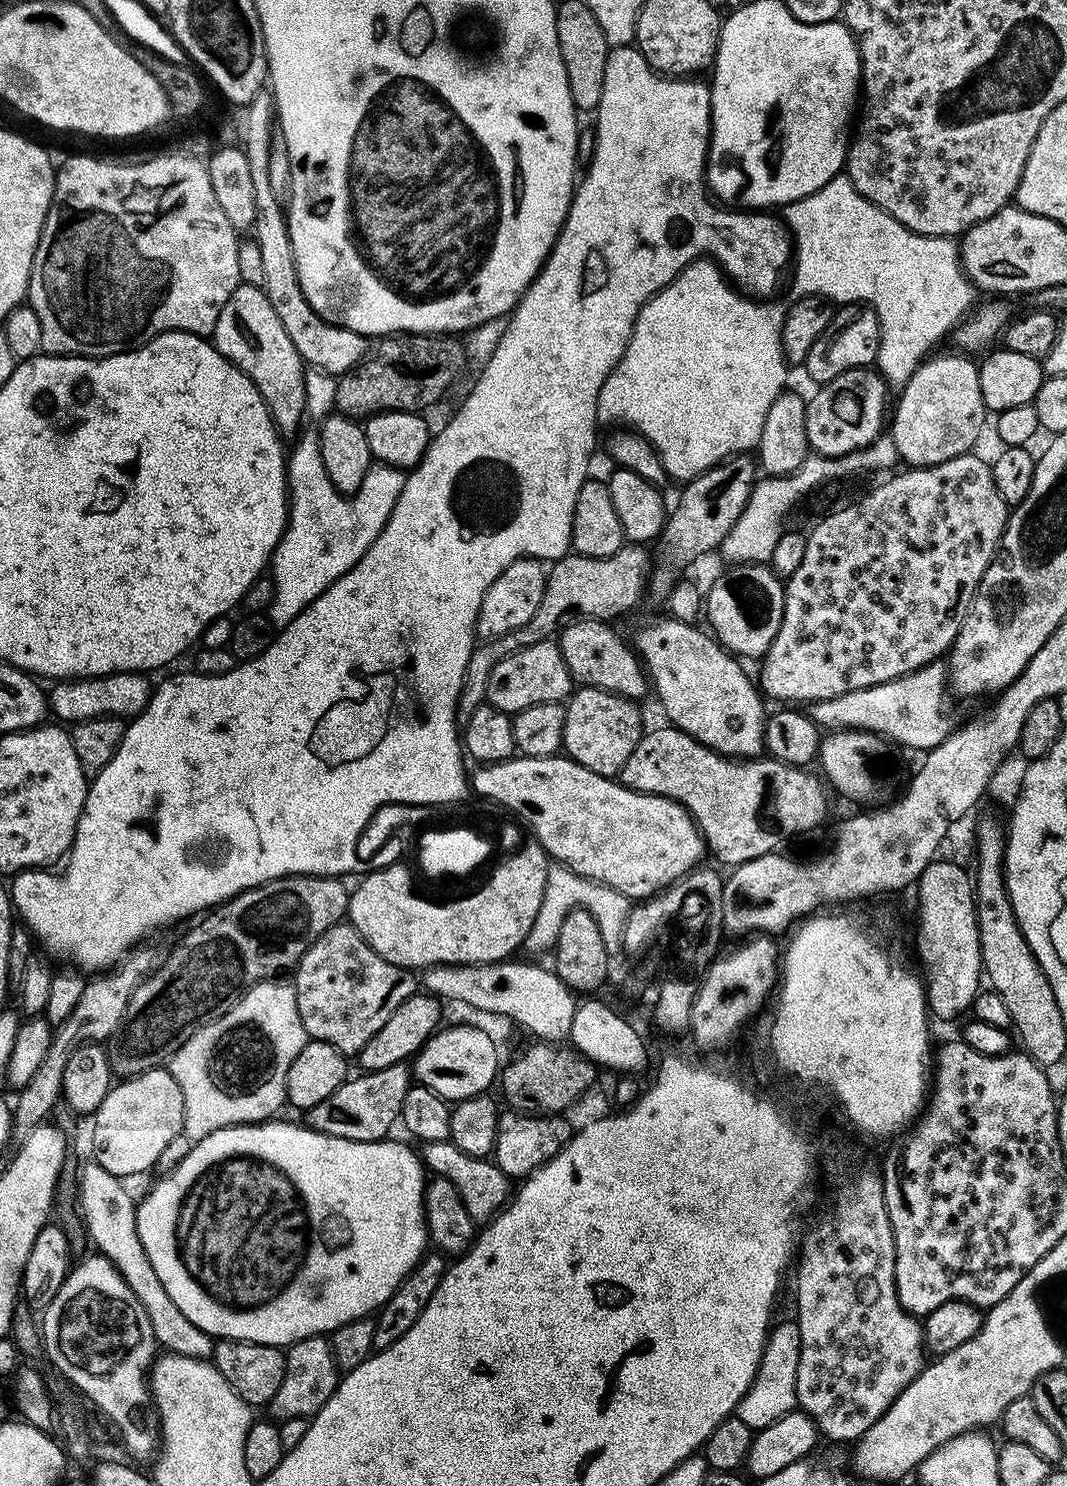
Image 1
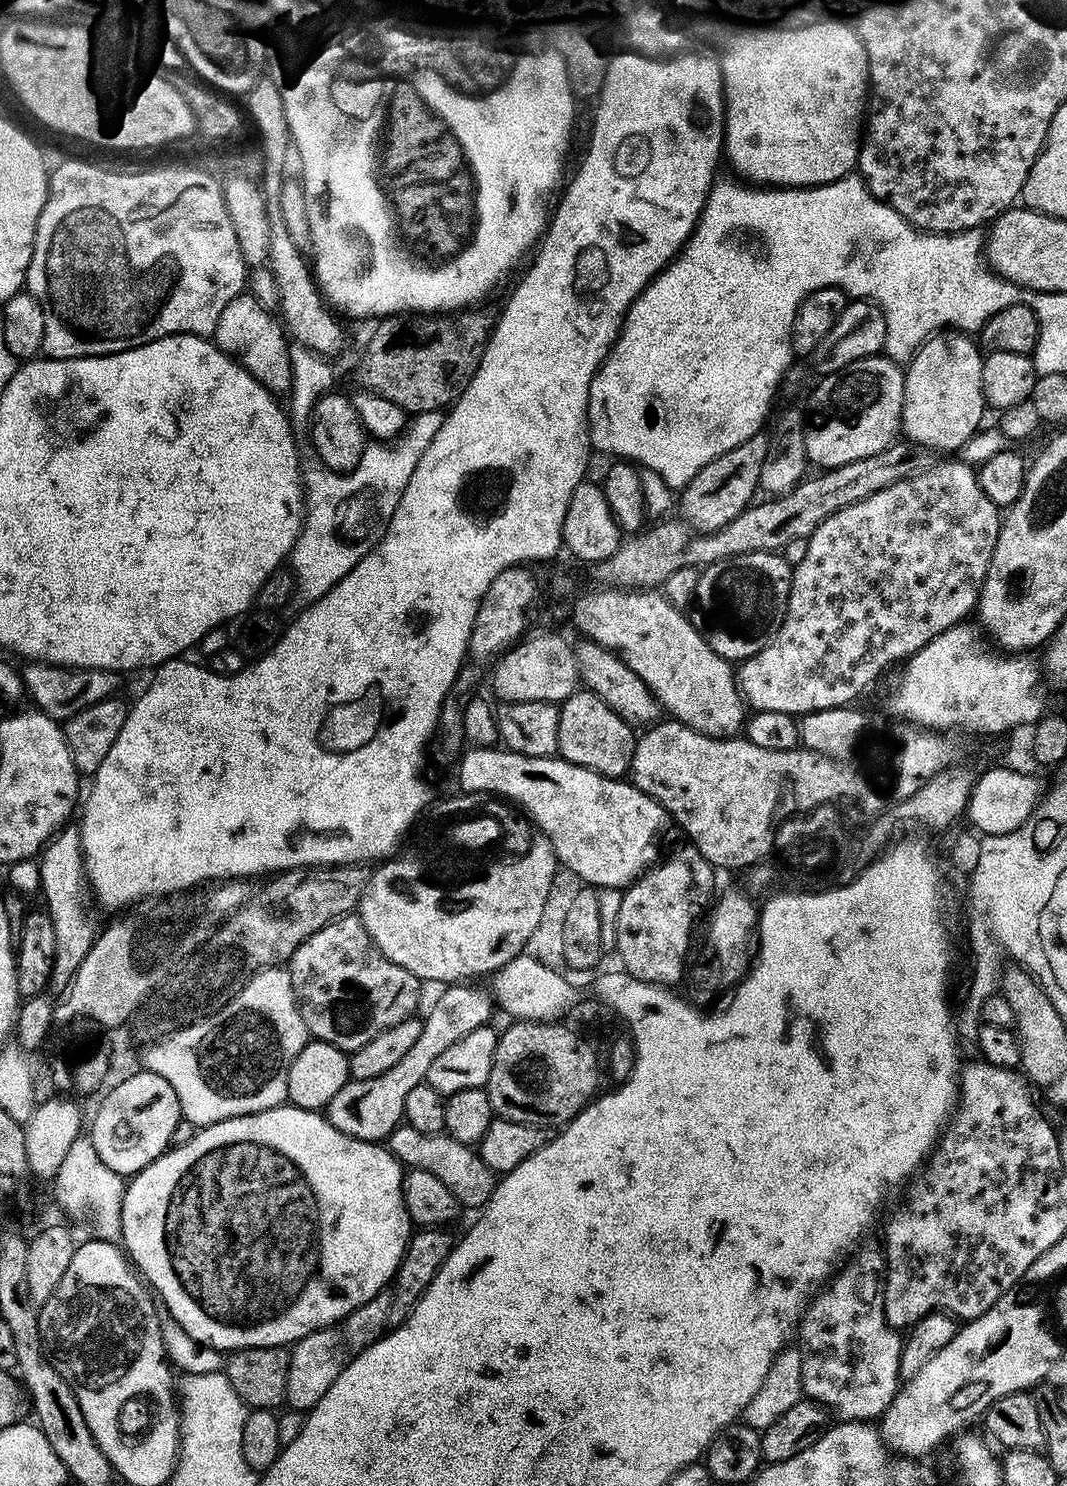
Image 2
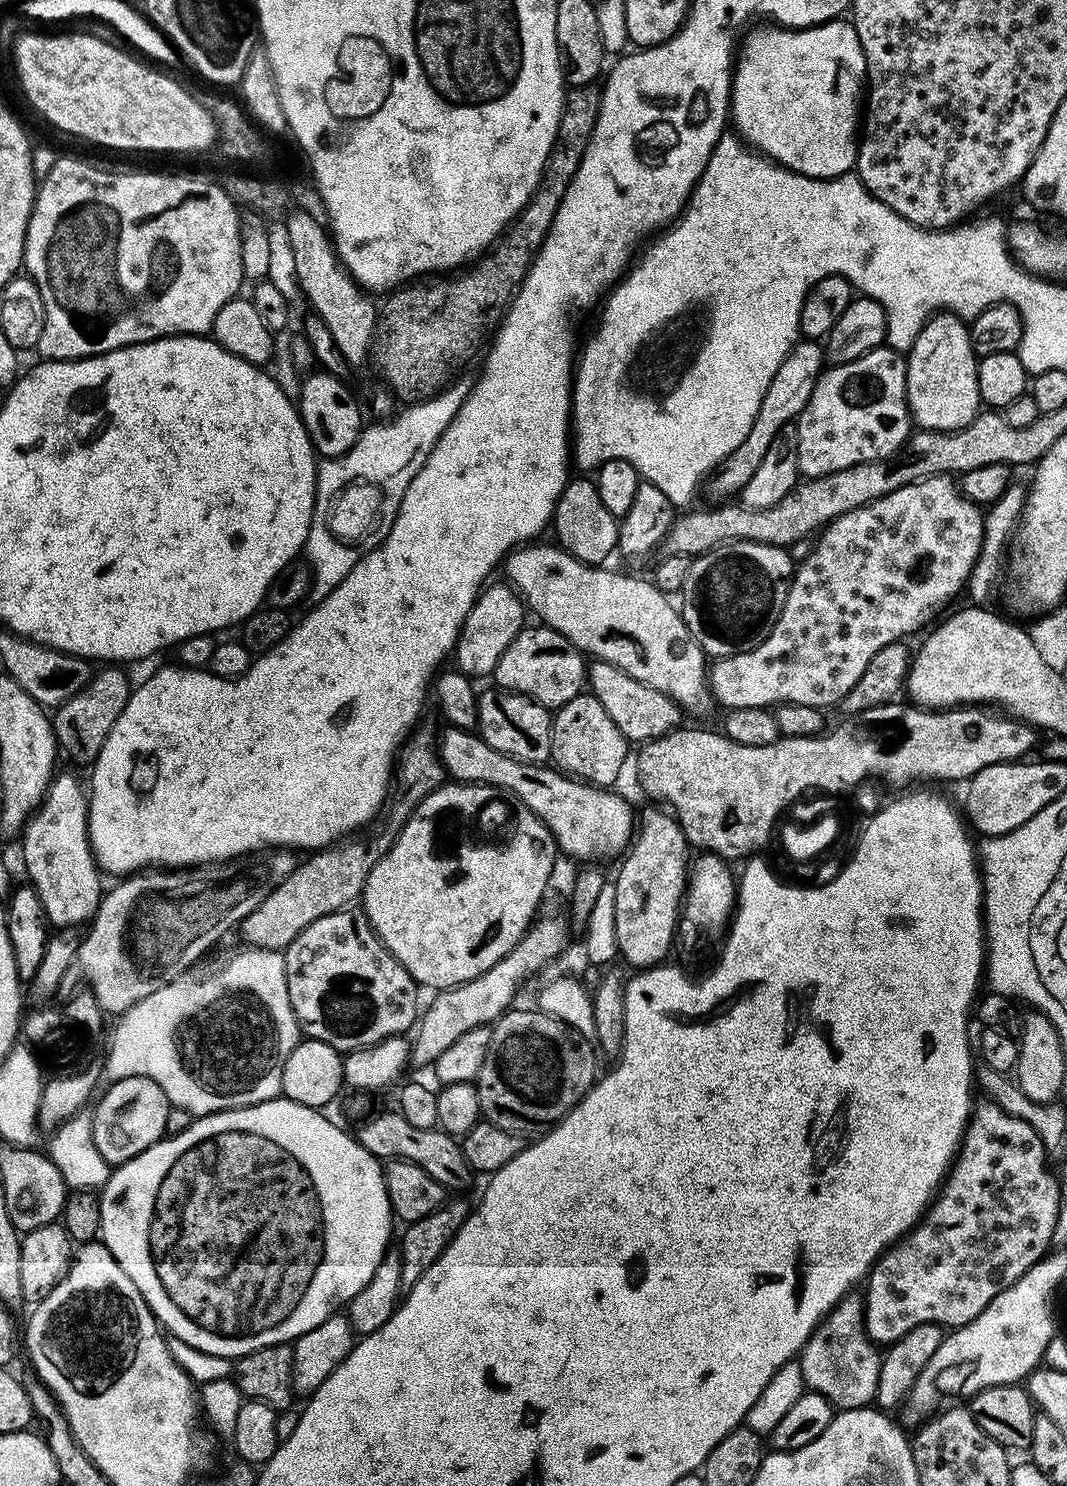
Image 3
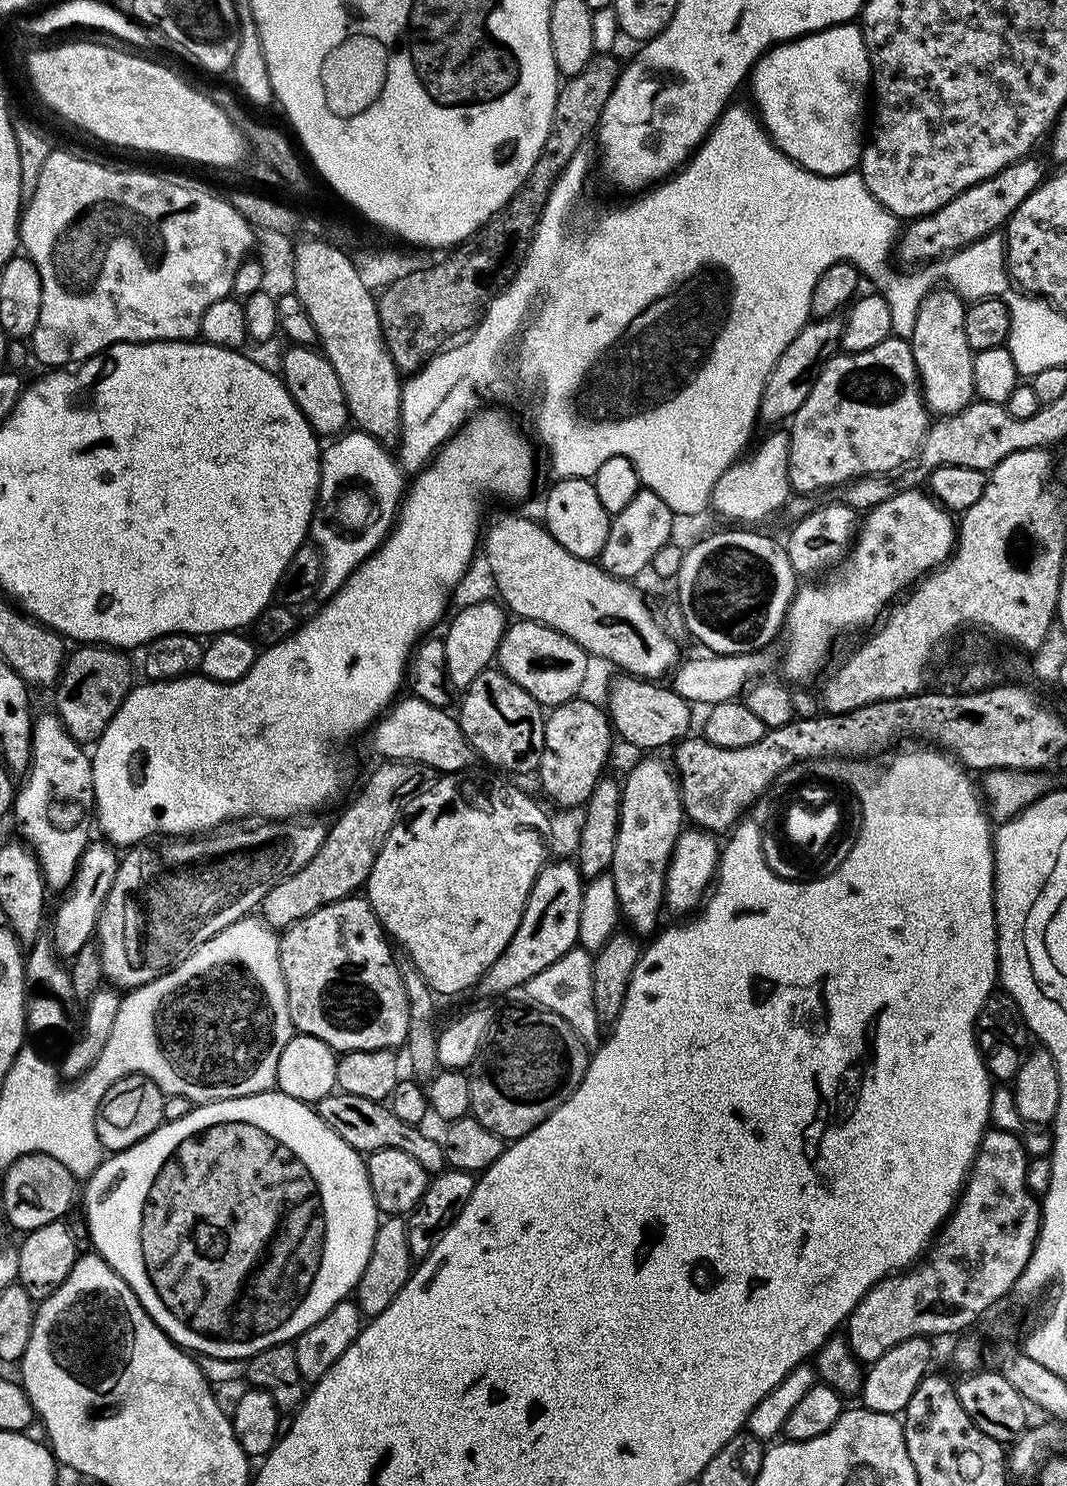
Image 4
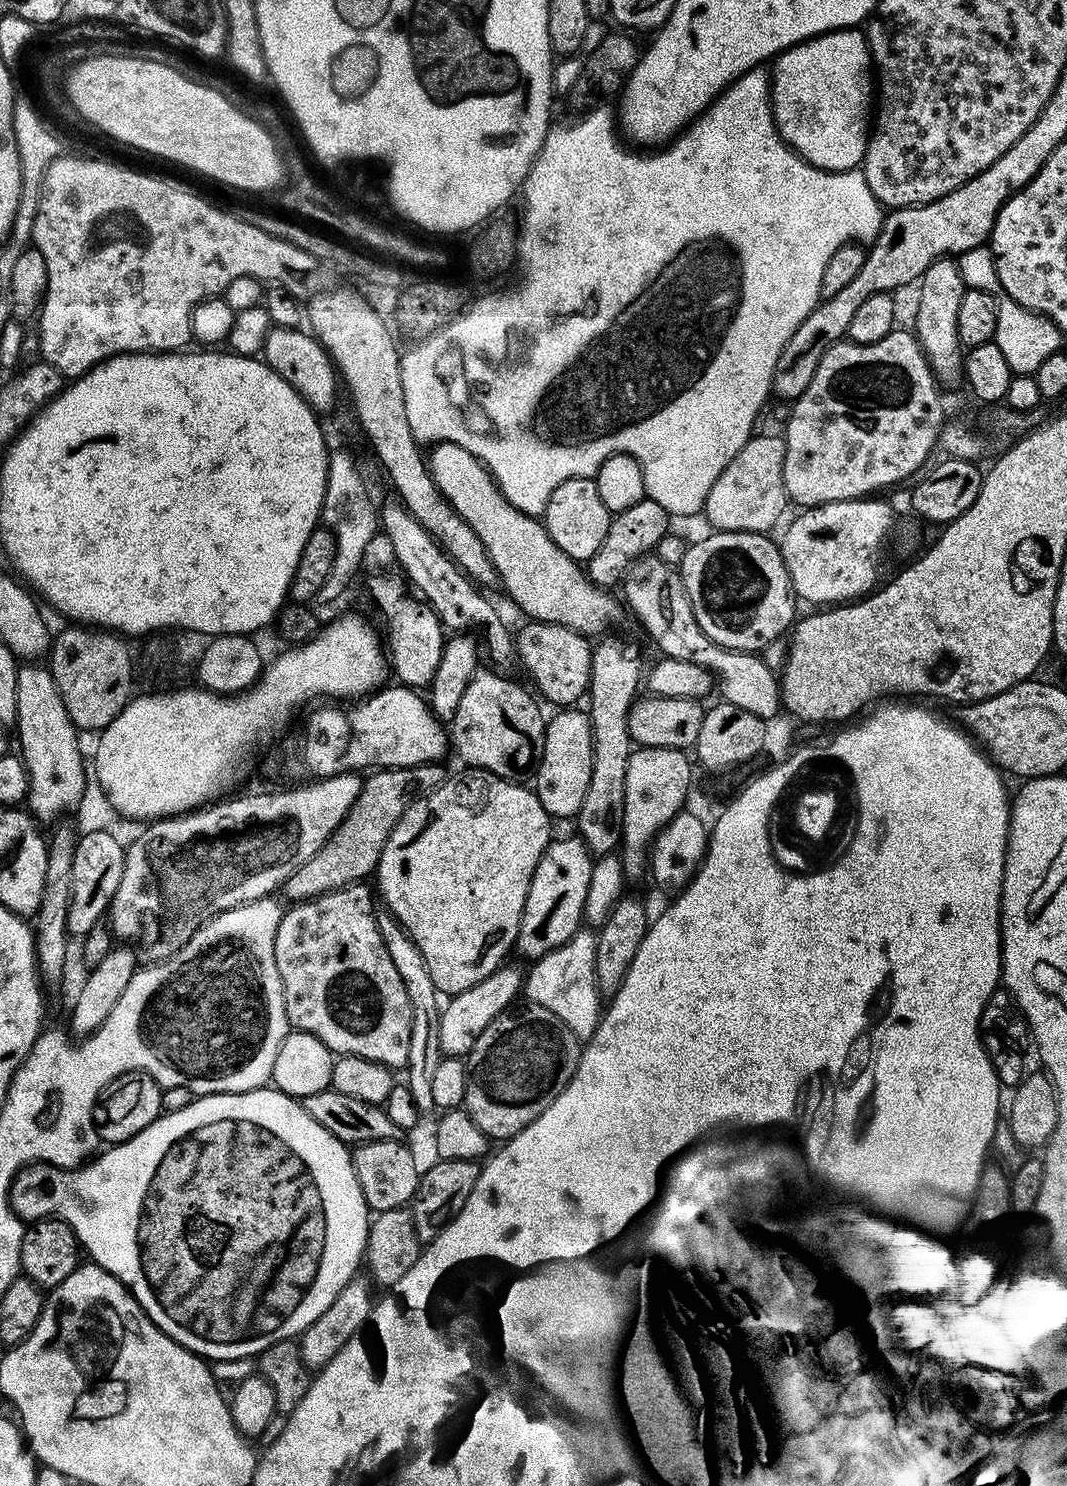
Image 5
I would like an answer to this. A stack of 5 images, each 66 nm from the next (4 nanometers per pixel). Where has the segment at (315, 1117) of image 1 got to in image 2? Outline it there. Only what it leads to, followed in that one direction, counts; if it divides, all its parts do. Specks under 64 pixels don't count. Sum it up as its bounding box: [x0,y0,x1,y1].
[326,982,494,1142]

